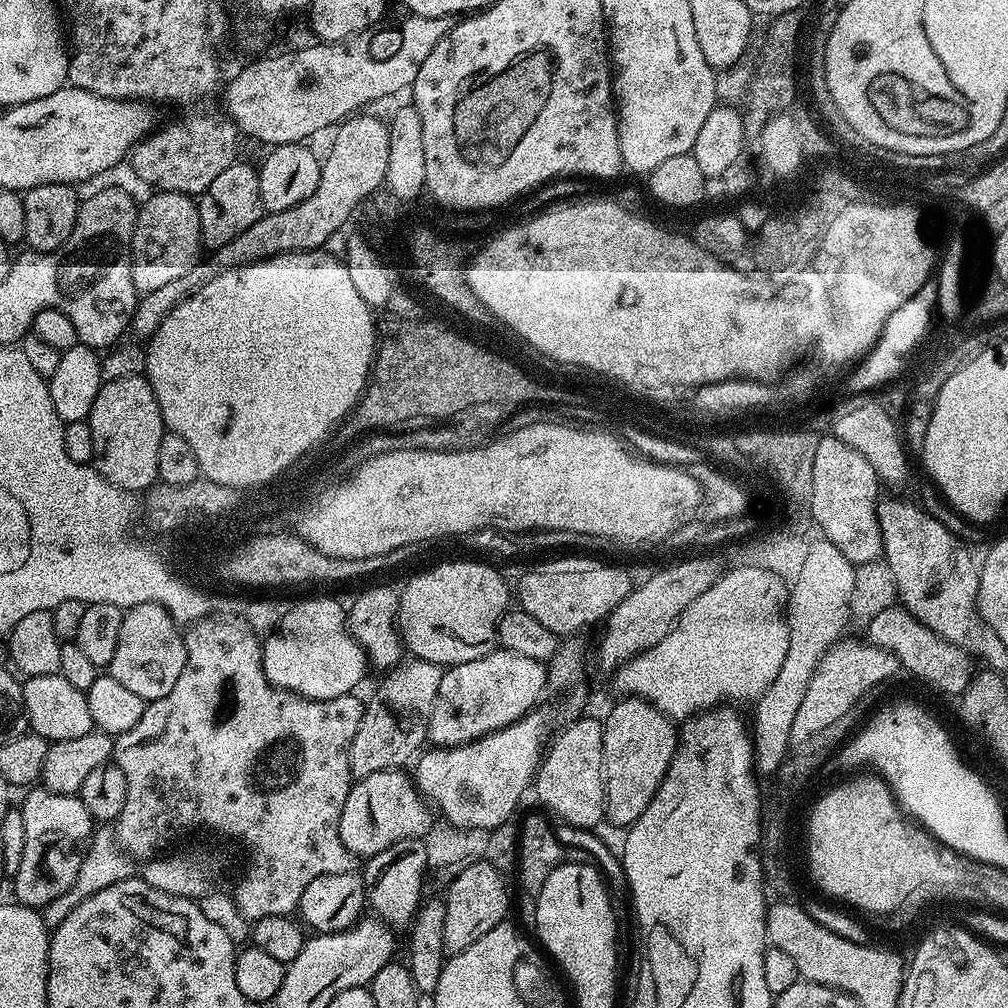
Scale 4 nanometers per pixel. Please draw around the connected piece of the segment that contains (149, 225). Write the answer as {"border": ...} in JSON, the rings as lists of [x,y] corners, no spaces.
{"border":[[[153,191],[151,195],[152,197],[145,204],[139,205],[132,239],[132,277],[137,293],[140,294],[159,290],[161,286],[167,286],[168,283],[175,282],[177,278],[182,278],[182,274],[186,274],[186,270],[196,265],[196,261],[202,256],[197,201],[181,192]]]}

